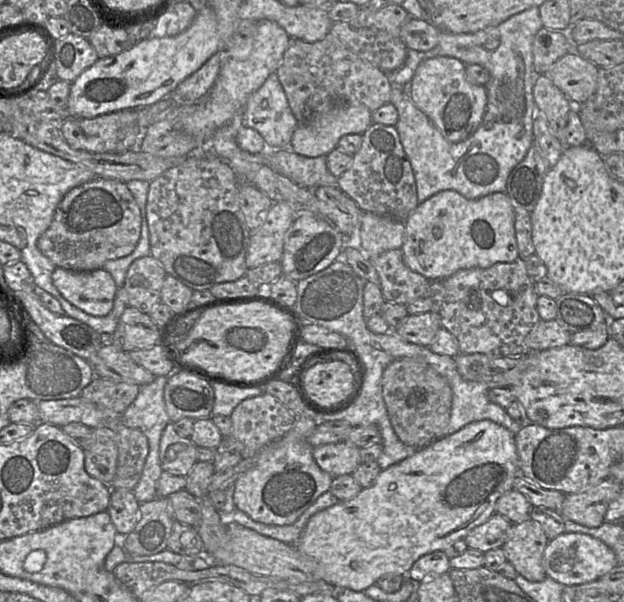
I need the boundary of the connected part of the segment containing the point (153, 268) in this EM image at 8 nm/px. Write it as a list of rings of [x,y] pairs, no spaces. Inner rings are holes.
[[[151,255],[134,260],[124,281],[128,306],[149,314],[161,303],[161,290],[166,275],[162,265]]]

